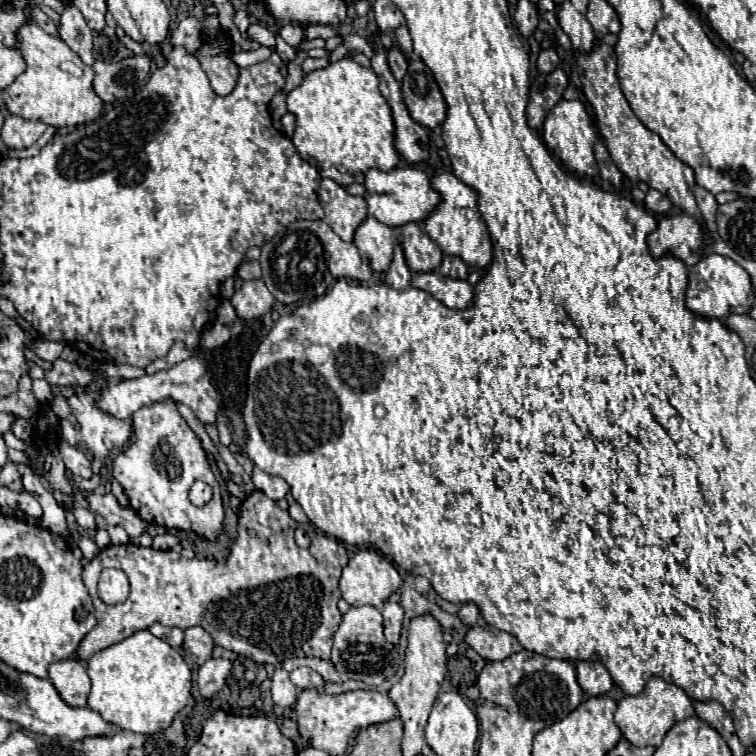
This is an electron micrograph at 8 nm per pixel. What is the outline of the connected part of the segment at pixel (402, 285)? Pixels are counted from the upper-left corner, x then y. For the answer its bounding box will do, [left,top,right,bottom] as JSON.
[386,243,412,289]

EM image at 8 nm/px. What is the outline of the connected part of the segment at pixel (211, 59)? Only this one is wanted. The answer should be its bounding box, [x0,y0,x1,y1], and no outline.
[196,33,238,95]

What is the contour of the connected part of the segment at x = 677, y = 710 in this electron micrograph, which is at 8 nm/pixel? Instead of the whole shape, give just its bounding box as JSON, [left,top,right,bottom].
[614,677,694,747]

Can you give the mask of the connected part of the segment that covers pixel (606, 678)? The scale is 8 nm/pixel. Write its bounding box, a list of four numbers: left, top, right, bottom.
[576,661,614,695]

